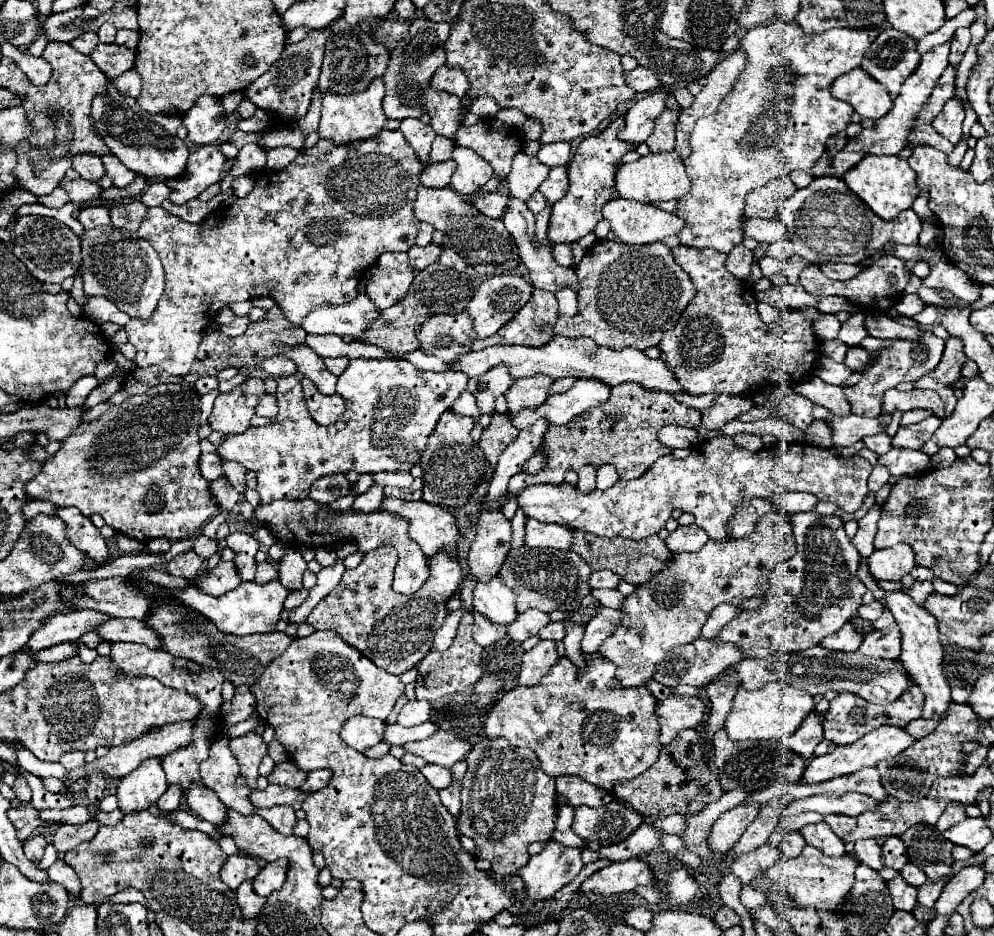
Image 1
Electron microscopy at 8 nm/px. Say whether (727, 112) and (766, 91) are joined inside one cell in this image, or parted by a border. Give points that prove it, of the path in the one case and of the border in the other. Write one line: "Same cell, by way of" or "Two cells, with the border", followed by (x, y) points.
Same cell, by way of (730, 113)

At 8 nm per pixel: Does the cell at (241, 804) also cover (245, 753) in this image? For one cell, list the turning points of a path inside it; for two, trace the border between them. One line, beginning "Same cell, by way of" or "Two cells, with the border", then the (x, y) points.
Two cells, with the border (229, 740), (231, 752), (234, 754), (235, 760), (239, 765), (239, 778), (246, 780), (251, 790)

